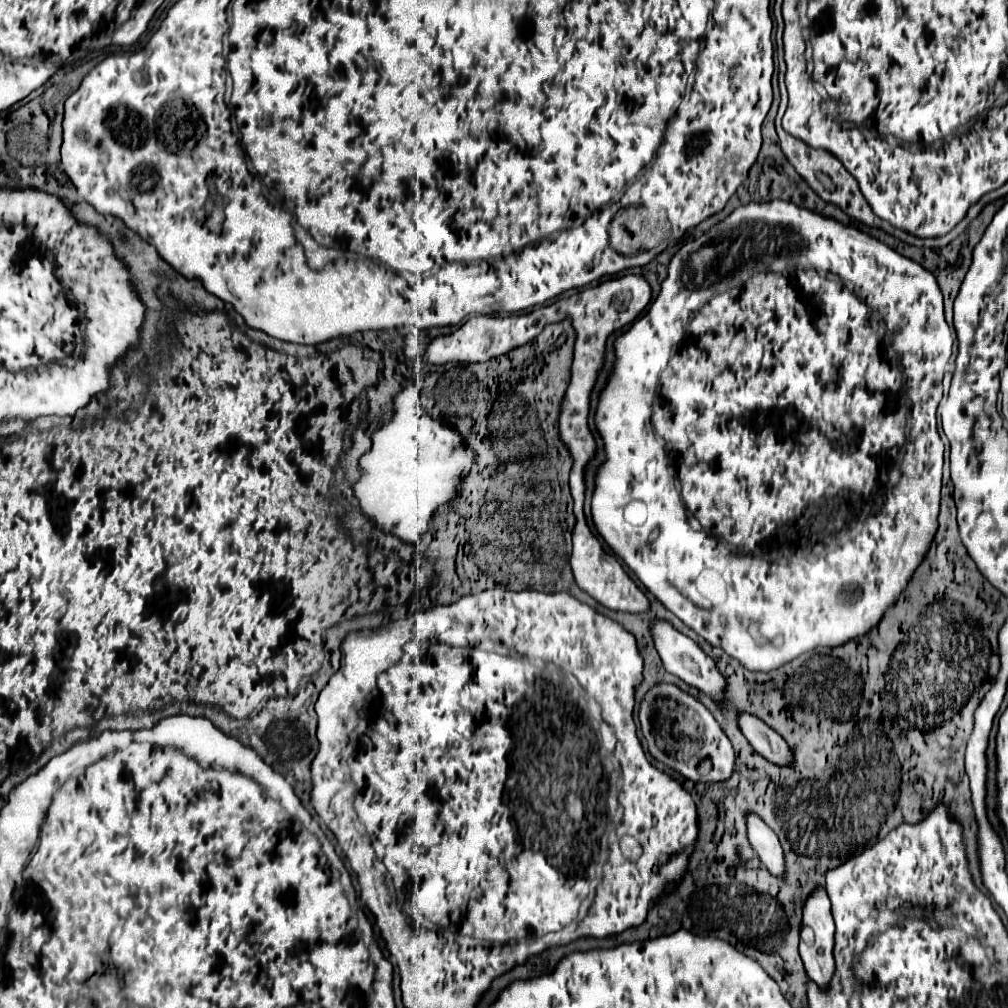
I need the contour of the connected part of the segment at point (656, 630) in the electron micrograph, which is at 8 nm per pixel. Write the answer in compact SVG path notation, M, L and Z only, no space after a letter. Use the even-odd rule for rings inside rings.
M651 619L649 621L649 631L651 631L651 639L653 639L653 645L663 661L663 667L677 675L679 679L683 679L687 685L693 685L697 689L701 689L703 693L711 695L715 701L725 701L725 677L717 671L715 663L711 657L707 657L701 647L689 639L687 635L679 633L669 621L663 621L663 619Z

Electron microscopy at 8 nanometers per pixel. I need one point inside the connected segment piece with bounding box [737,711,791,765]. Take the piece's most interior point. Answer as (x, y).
(763, 739)

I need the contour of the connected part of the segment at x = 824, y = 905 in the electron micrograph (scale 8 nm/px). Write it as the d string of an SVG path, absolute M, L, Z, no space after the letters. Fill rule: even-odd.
M815 887L809 897L803 903L803 921L801 921L801 943L799 943L799 953L805 963L807 977L813 979L819 987L827 987L827 983L833 977L835 971L835 961L833 961L833 917L831 917L831 903L823 887Z

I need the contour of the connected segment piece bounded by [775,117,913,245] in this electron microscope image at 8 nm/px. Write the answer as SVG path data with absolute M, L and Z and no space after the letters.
M777 117L777 121L775 121L775 127L777 127L779 143L781 143L781 149L783 149L785 157L789 159L789 163L795 167L795 171L807 181L807 185L809 185L823 201L837 205L843 213L847 213L849 217L859 219L861 223L865 223L865 225L869 225L869 227L883 229L883 231L887 231L889 235L899 237L901 241L913 245L913 241L909 241L909 233L895 229L891 223L885 223L881 217L873 215L869 203L865 203L865 197L861 195L861 191L859 191L859 187L857 187L857 181L853 179L853 175L849 175L849 171L843 167L843 163L841 163L837 157L833 157L829 151L813 149L813 147L809 147L807 143L799 141L799 139L795 139L795 137L791 137L791 135L787 135L787 133L783 131L783 127L781 127L781 123L779 123L779 117Z

